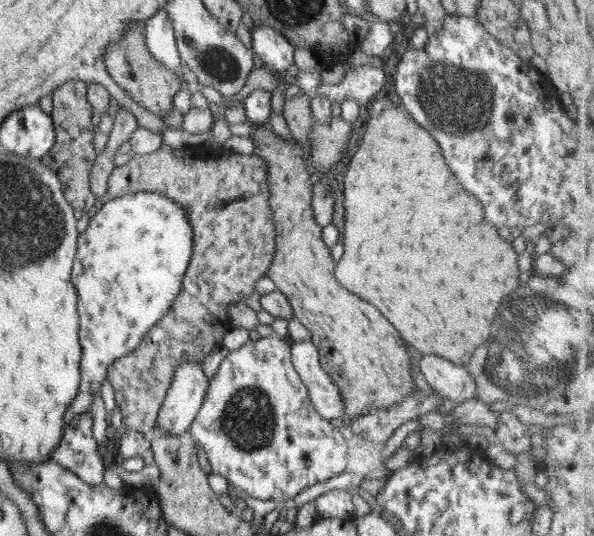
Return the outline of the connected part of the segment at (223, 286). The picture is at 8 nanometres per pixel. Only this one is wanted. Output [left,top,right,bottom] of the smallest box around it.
[107,144,275,433]

